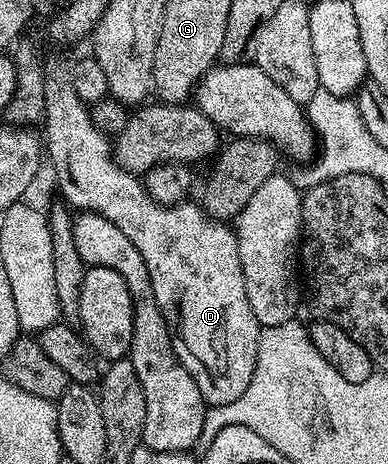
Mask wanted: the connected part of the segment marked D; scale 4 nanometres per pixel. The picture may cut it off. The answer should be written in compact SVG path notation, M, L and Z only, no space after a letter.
M48 59L43 73L45 74L45 110L41 121L41 132L45 137L46 155L48 157L51 155L51 164L55 167L55 176L59 179L59 188L63 191L64 197L62 196L62 199L72 209L96 212L105 218L109 218L109 222L113 222L113 226L117 226L117 230L121 230L121 234L125 234L125 238L129 238L129 242L133 242L133 246L137 246L137 254L141 254L141 258L145 258L145 270L149 270L149 282L153 282L153 294L157 294L157 306L161 306L161 314L167 323L167 329L173 342L173 350L185 366L185 370L189 370L193 382L197 382L197 390L201 390L204 402L213 408L225 406L229 402L237 402L237 398L241 398L241 394L245 394L245 389L249 387L249 382L253 378L253 366L257 366L257 342L259 341L261 326L253 314L253 306L249 306L249 294L245 294L245 274L241 270L241 254L237 246L234 227L230 223L214 220L203 209L202 203L162 204L154 200L148 194L147 187L143 185L142 179L136 173L127 172L120 168L119 163L115 161L113 144L108 133L96 128L95 123L91 121L90 107L83 103L83 99L77 94L77 90L73 90L68 65L66 63L63 65L59 60L50 61Z

